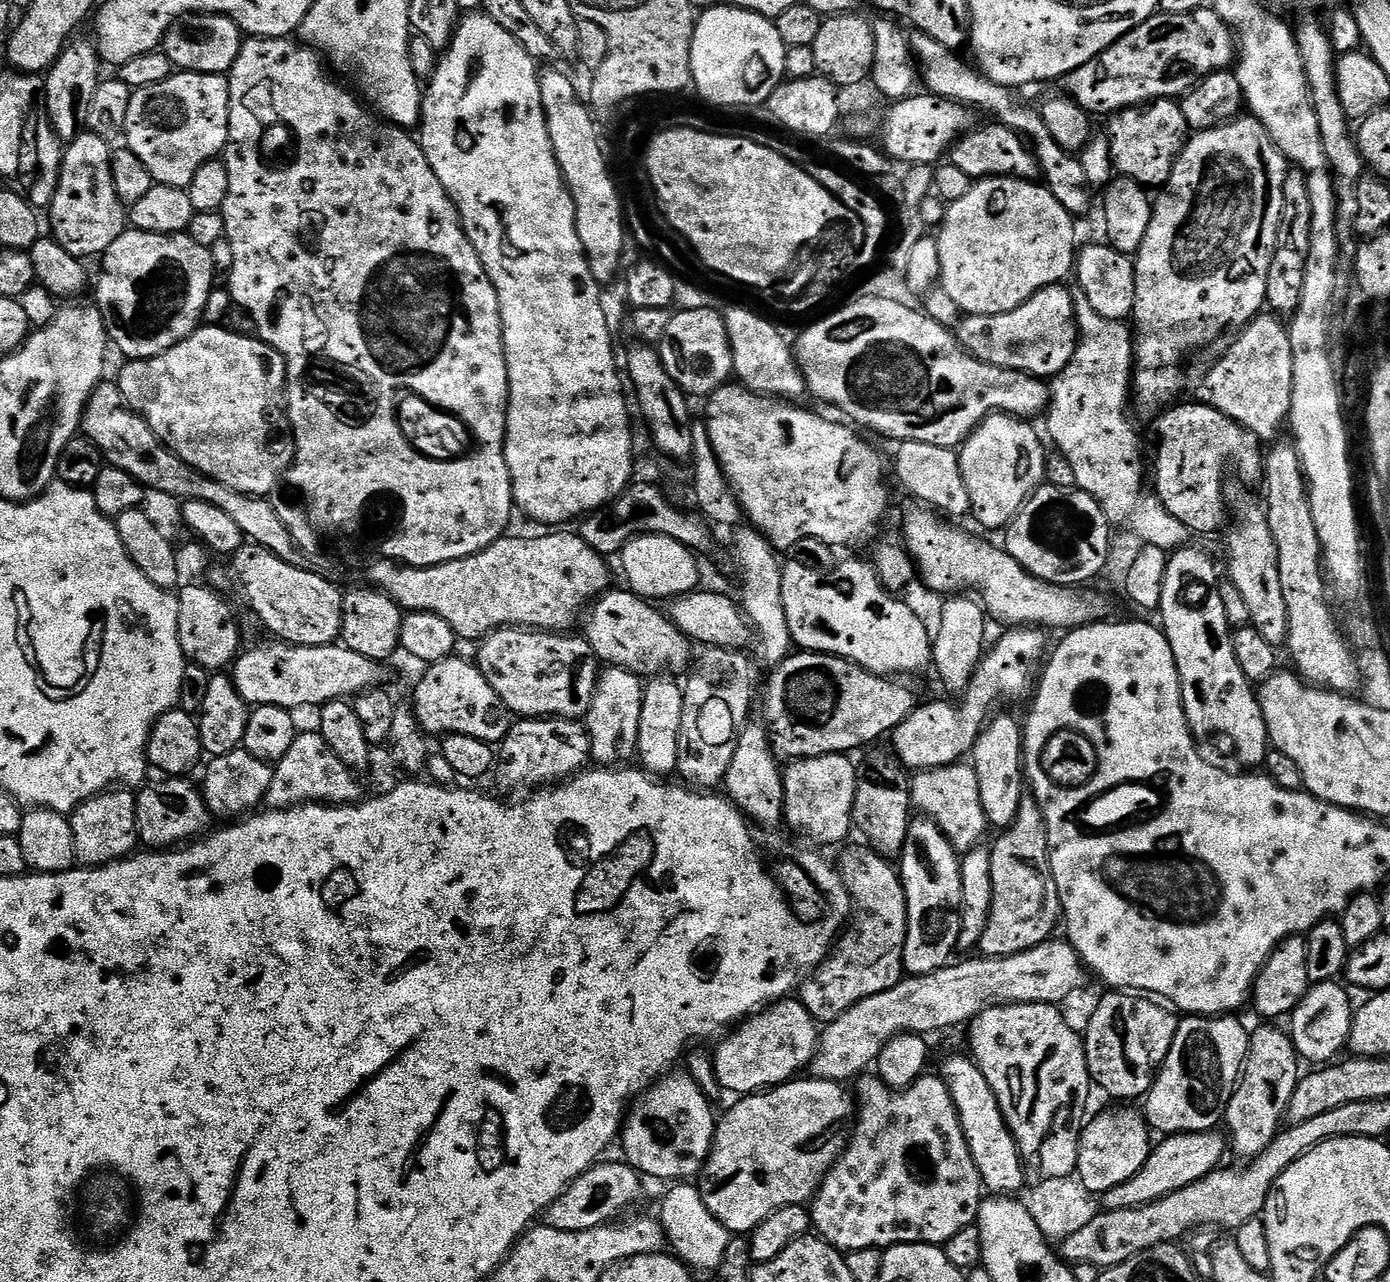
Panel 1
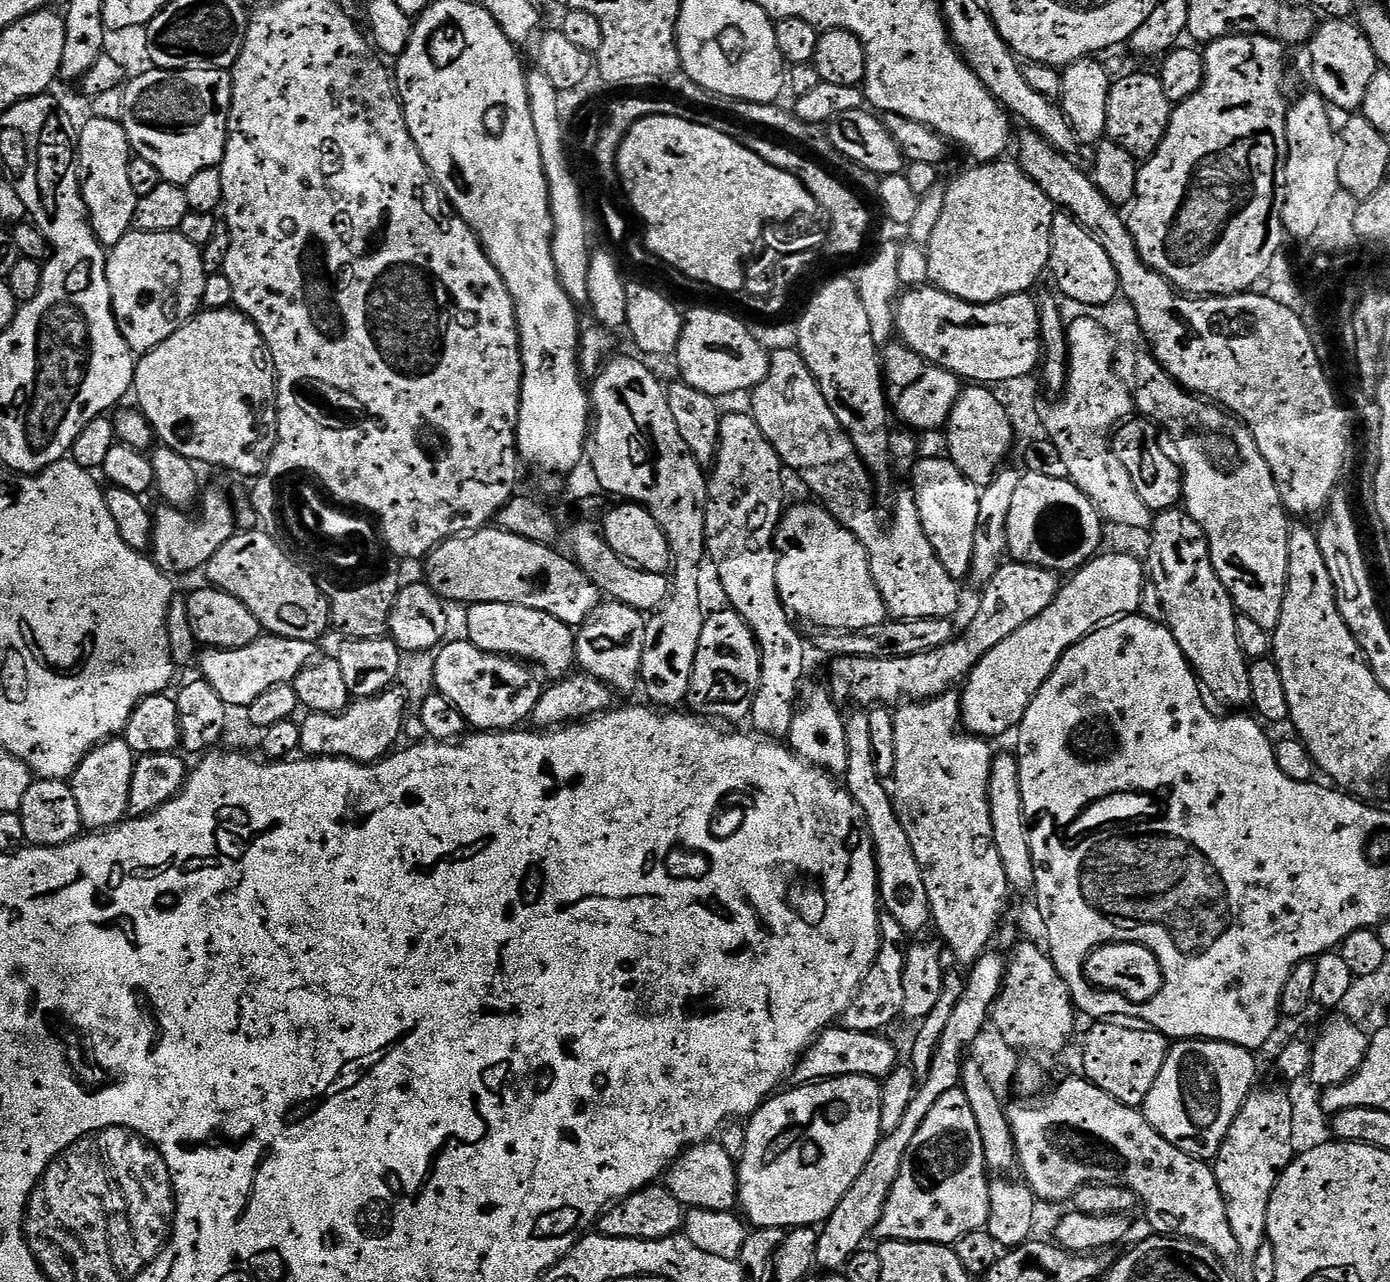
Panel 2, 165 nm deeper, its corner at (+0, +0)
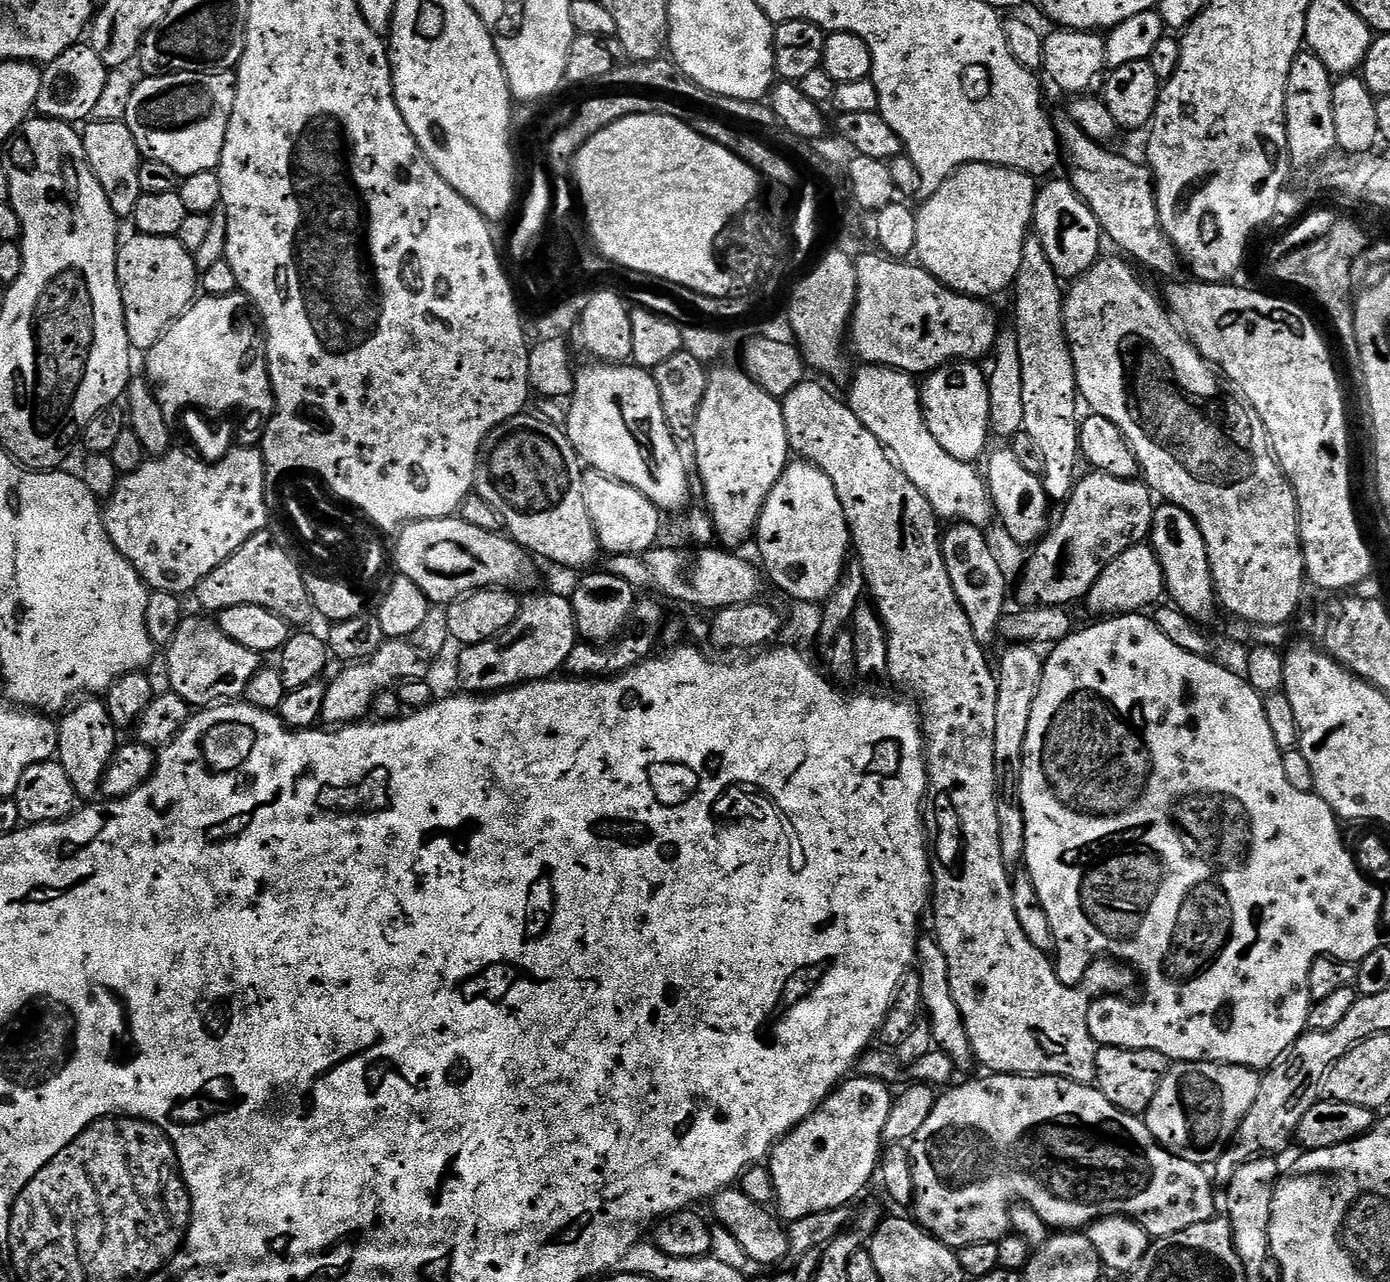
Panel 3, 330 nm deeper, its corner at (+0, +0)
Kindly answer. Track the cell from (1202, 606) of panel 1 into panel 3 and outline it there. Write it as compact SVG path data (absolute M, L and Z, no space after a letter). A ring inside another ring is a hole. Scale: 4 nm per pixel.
M1164 502L1156 509L1156 519L1150 533L1150 546L1156 551L1156 556L1160 559L1160 564L1164 567L1164 581L1166 583L1166 592L1170 597L1171 603L1185 612L1190 619L1197 622L1205 622L1212 616L1212 611L1218 608L1218 597L1216 594L1216 583L1212 580L1212 567L1208 557L1208 547L1204 541L1204 535L1196 525L1196 519L1186 510L1178 506Z

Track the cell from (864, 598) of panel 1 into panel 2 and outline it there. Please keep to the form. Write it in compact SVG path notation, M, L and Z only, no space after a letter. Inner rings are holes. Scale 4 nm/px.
M819 503L796 504L785 511L780 527L776 529L778 555L778 590L780 600L793 617L801 616L817 629L832 629L842 632L866 632L878 627L889 619L888 608L884 604L878 586L872 580L868 565L868 552L862 542L846 526L839 524Z

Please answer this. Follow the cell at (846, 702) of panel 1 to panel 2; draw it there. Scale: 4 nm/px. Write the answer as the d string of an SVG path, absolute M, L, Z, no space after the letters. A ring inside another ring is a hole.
M1004 562L992 580L982 588L984 597L976 617L951 644L908 657L841 656L833 659L830 692L837 701L849 696L856 706L900 706L905 702L923 702L959 689L978 662L998 642L1010 638L1014 630L1022 630L1026 622L1038 618L1059 594L1062 584L1057 573L1036 568L1032 564Z

